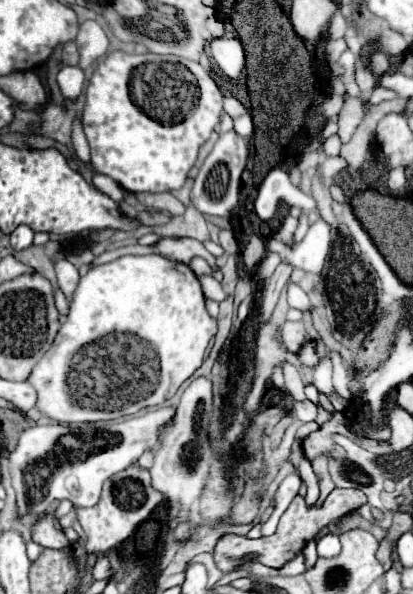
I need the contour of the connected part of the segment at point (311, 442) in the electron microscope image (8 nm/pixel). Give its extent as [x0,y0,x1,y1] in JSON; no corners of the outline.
[304,427,344,459]

